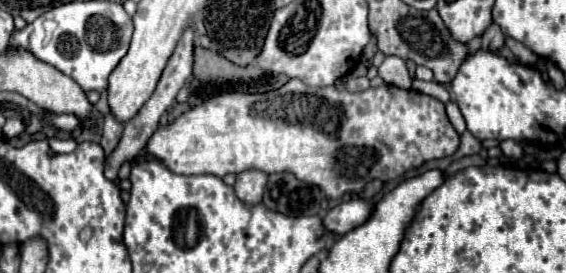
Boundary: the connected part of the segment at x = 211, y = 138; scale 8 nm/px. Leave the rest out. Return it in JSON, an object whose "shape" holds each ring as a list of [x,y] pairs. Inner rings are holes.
{"shape":[[[291,79],[283,87],[269,93],[231,91],[215,95],[183,113],[179,119],[175,119],[175,123],[159,127],[149,139],[147,149],[171,171],[181,175],[207,173],[225,177],[227,173],[237,175],[249,169],[259,169],[267,175],[287,171],[299,181],[319,187],[327,197],[337,199],[345,193],[359,193],[365,183],[373,179],[391,181],[409,169],[423,165],[425,161],[453,155],[457,151],[455,137],[459,145],[459,135],[445,115],[445,105],[429,95],[393,85],[381,85],[363,93],[341,93],[337,87],[309,87],[299,79]],[[313,111],[325,111],[327,117],[317,121]]]}

